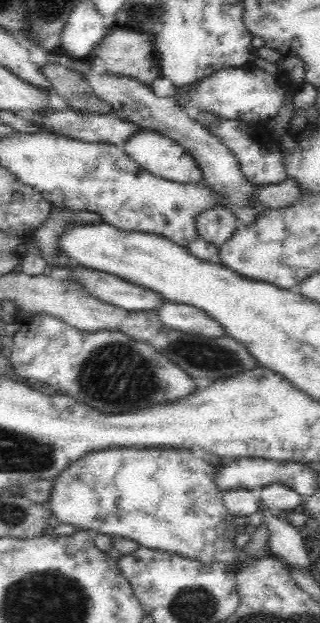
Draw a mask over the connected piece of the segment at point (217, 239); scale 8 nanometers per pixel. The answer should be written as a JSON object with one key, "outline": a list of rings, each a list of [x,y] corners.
{"outline":[[[213,205],[211,209],[197,213],[195,226],[201,239],[220,247],[233,237],[233,232],[236,230],[235,219],[235,215],[227,207]]]}

